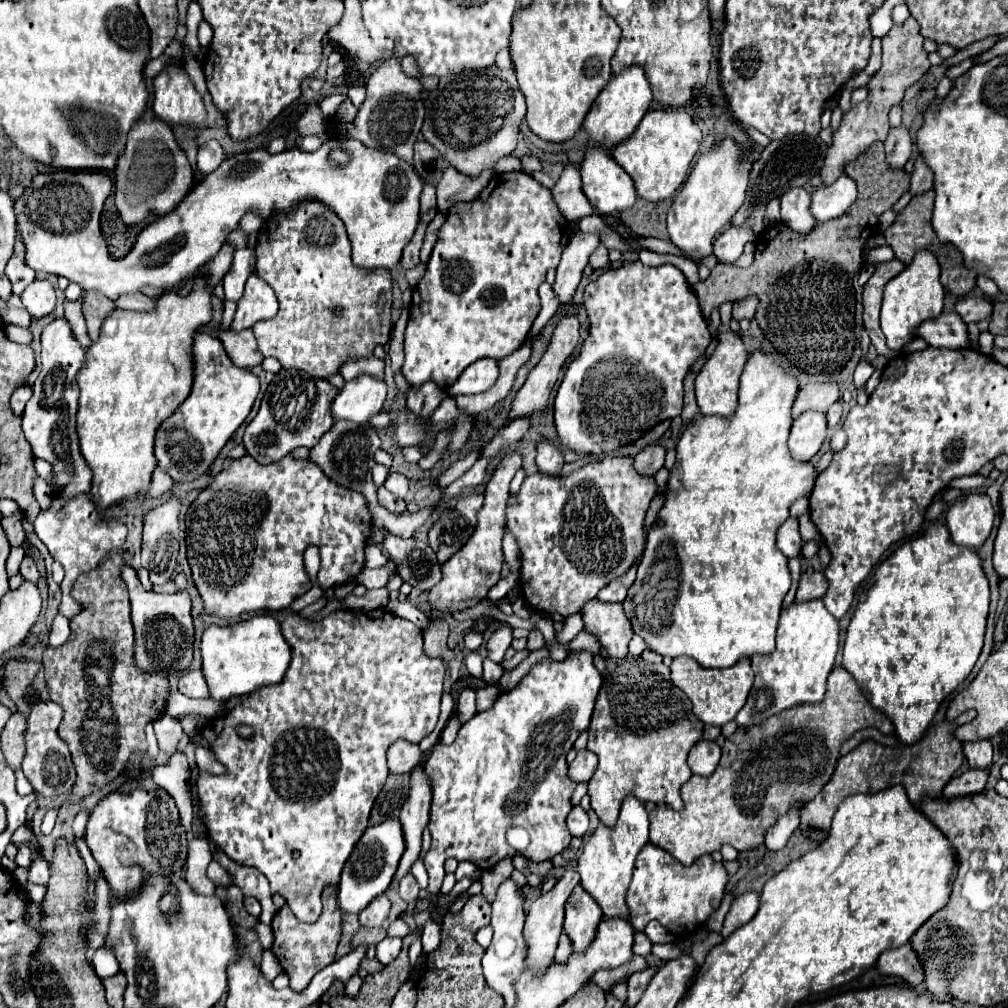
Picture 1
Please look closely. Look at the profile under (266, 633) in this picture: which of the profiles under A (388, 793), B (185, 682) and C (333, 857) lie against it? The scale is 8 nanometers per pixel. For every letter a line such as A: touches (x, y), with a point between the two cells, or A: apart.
A: apart
B: touches (206, 682)
C: touches (287, 666)

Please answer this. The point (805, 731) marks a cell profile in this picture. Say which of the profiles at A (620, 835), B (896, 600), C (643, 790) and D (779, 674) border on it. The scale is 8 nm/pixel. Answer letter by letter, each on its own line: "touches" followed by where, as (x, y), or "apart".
A: touches (648, 826)
B: touches (867, 700)
C: touches (681, 799)
D: touches (794, 706)

